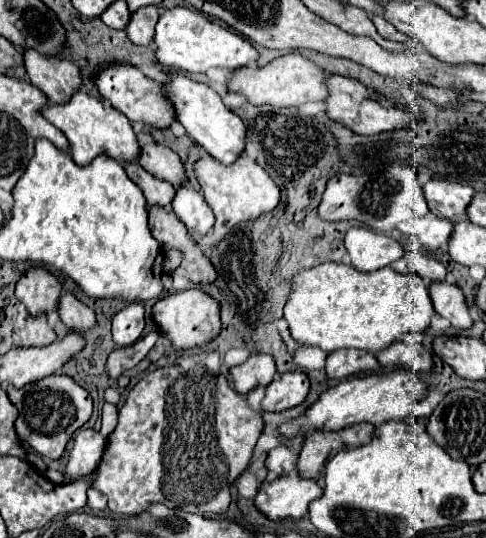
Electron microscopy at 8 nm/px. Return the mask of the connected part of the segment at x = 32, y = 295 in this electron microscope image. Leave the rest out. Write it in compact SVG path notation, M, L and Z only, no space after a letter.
M30 267L16 285L16 297L26 305L30 315L50 313L58 309L62 285L58 277L42 267Z

